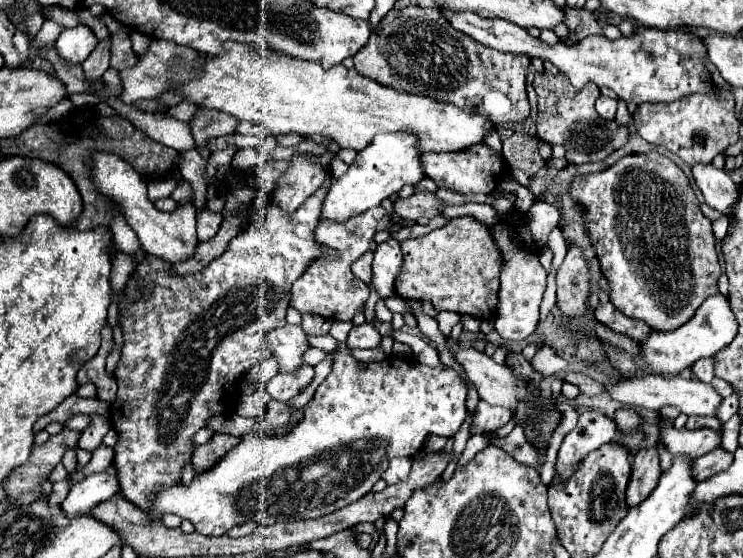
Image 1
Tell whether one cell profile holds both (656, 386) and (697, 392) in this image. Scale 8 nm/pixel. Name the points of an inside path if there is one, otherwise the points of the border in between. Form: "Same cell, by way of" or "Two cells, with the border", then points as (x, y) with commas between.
Same cell, by way of (685, 388)

